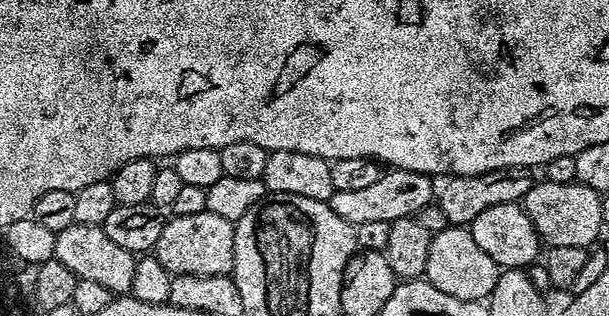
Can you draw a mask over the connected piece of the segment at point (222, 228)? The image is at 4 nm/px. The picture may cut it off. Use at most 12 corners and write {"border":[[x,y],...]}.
{"border":[[205,210],[162,223],[170,275],[234,273],[234,223]]}

